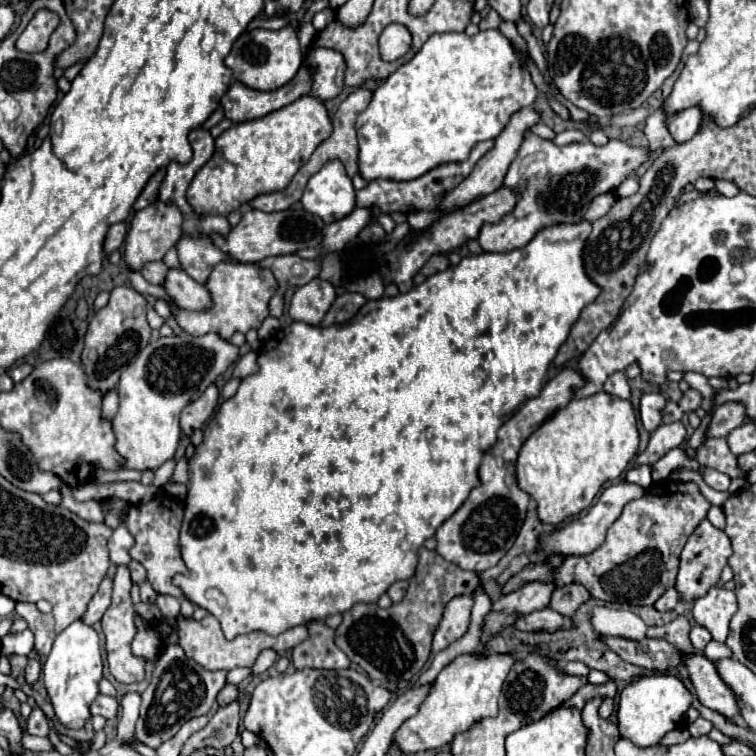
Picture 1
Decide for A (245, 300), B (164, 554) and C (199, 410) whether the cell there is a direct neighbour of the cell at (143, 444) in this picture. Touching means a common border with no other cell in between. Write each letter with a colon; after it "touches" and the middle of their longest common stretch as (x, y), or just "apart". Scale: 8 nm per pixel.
A: touches (206, 334)
B: apart
C: touches (187, 405)

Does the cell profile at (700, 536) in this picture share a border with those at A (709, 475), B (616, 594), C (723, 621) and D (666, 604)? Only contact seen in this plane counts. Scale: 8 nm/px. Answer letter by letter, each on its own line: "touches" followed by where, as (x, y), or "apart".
A: apart
B: touches (683, 547)
C: touches (706, 592)
D: touches (677, 592)

